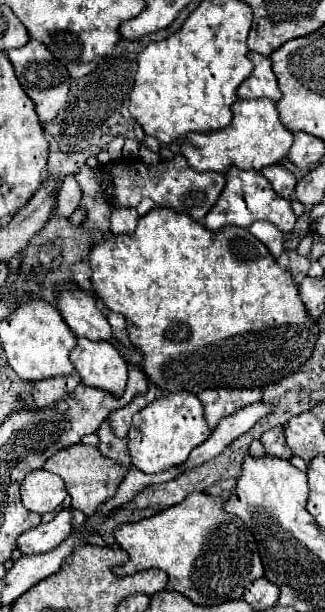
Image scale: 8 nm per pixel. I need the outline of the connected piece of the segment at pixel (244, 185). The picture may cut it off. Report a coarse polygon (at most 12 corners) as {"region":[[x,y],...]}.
{"region":[[231,166],[207,230],[269,220],[283,234],[297,216],[261,172]]}

